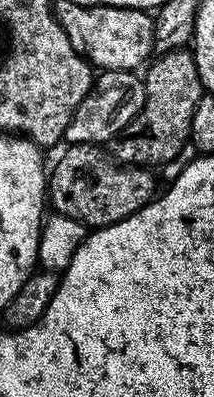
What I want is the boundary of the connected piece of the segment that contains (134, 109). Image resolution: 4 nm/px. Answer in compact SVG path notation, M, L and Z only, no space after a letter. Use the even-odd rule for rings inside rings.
M109 69L101 72L95 78L92 92L86 95L86 99L82 99L82 103L78 103L78 107L74 111L74 115L70 119L70 123L64 132L64 141L68 145L103 146L105 143L111 142L112 138L119 137L120 132L144 110L144 104L148 98L144 90L143 80L139 76L136 76L137 74L135 72L126 69Z

